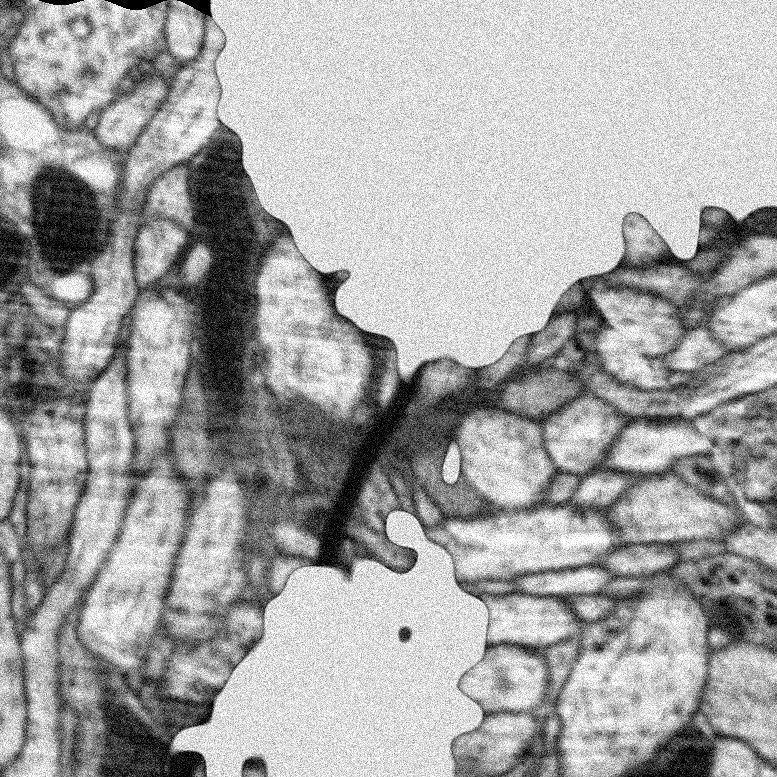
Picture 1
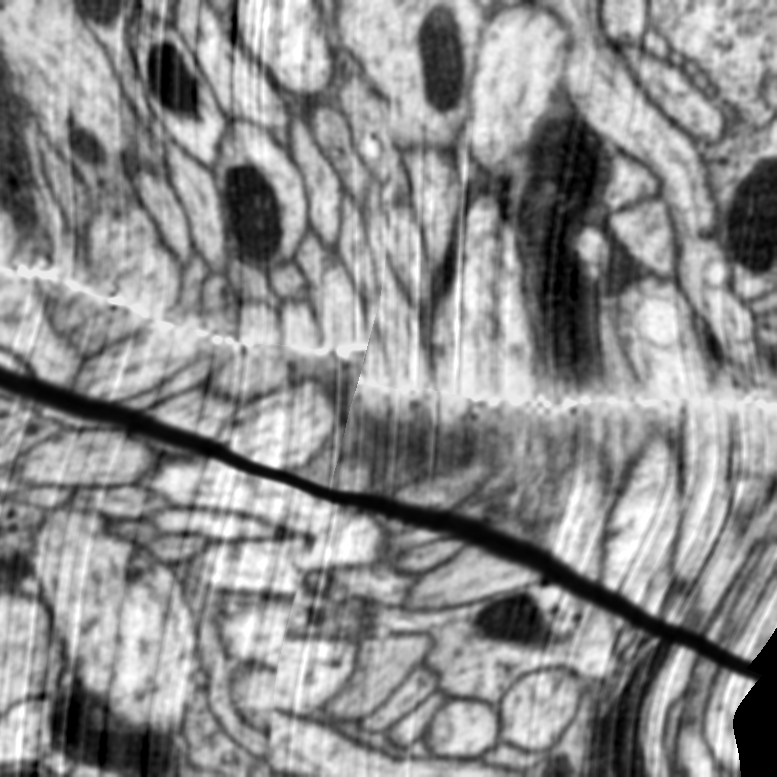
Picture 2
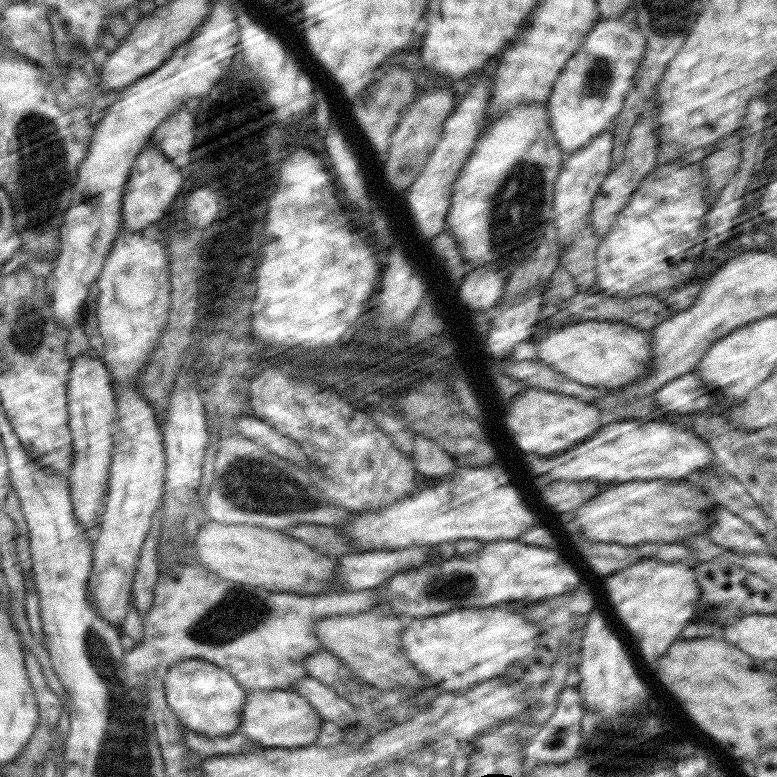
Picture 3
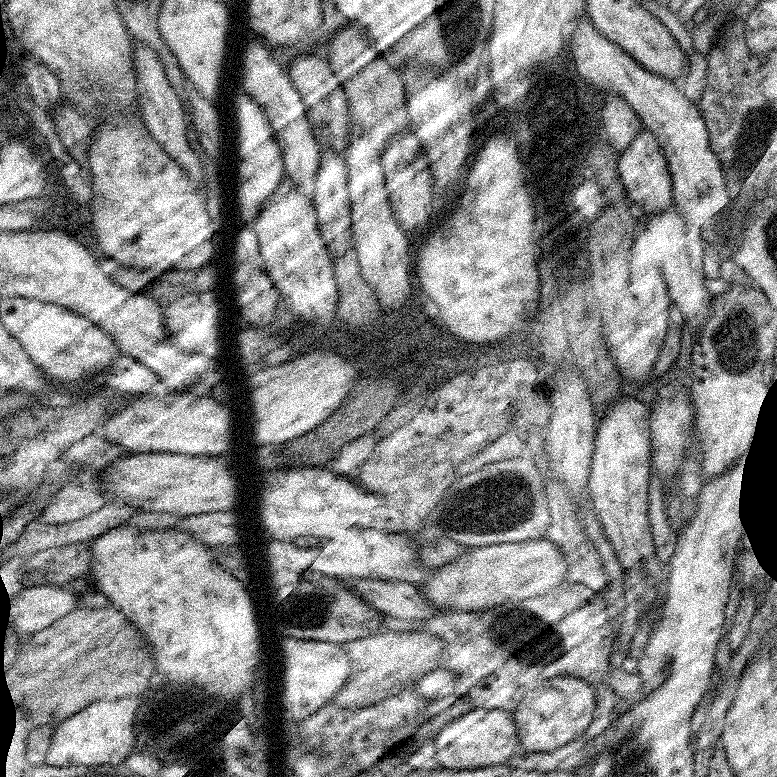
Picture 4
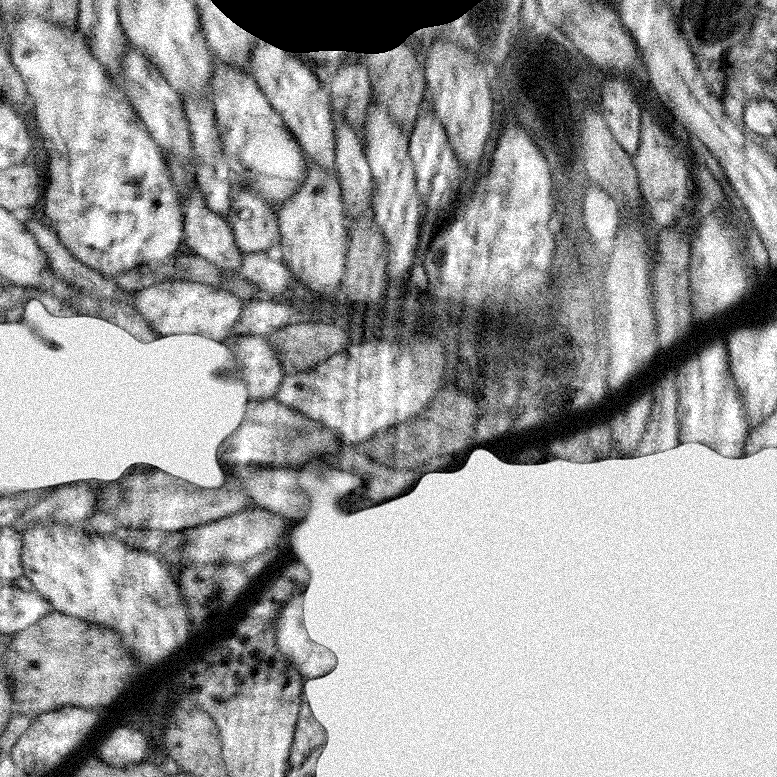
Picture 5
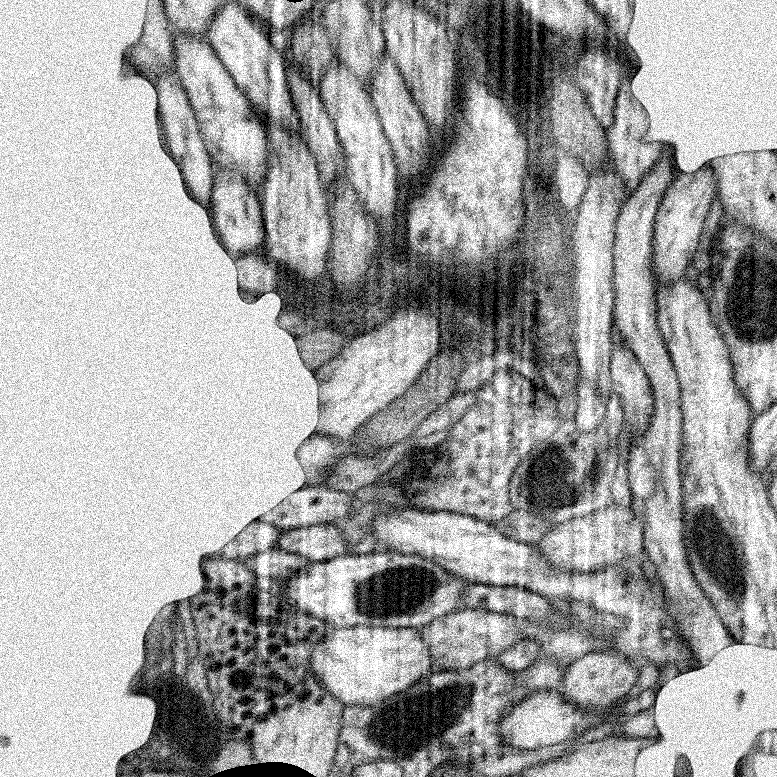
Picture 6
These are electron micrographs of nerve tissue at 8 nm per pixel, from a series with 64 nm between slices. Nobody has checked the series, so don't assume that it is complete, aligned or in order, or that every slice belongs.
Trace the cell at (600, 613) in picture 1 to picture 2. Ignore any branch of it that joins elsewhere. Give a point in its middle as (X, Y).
(175, 550)

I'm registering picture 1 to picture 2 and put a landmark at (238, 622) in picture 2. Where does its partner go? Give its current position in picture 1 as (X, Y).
(522, 675)

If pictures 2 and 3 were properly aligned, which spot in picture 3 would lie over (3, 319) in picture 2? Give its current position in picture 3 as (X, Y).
(753, 288)

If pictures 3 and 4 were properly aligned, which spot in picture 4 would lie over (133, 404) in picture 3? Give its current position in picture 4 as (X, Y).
(628, 424)

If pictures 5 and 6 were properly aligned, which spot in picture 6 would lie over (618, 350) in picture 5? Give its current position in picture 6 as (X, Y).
(580, 312)

